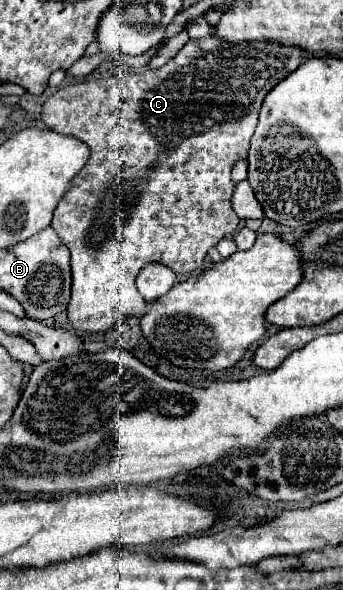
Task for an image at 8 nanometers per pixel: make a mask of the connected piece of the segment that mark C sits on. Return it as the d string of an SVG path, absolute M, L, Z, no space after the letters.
M213 35L213 37L201 39L201 41L189 41L173 59L169 59L159 69L147 69L145 73L135 73L135 75L117 75L117 77L101 79L101 81L75 83L75 85L59 89L55 95L51 95L45 101L43 113L41 113L43 123L49 129L53 129L55 133L73 135L73 137L85 141L89 145L89 149L91 149L89 163L75 177L75 181L71 183L69 191L59 201L59 205L55 209L55 215L53 215L53 221L51 221L51 227L59 233L59 237L63 239L63 243L71 251L73 285L71 285L71 301L69 301L69 307L67 307L67 317L69 317L69 323L73 325L73 329L77 333L109 333L119 321L123 321L127 317L145 315L147 303L139 295L139 291L135 287L135 279L137 279L137 273L147 263L159 261L159 263L167 265L167 267L175 269L175 273L195 271L203 263L205 253L211 247L215 247L219 239L223 239L227 235L233 235L239 229L239 217L235 215L235 211L231 207L231 197L233 197L233 189L235 189L235 183L231 179L231 169L235 165L235 159L247 157L249 139L251 139L251 135L255 131L259 109L261 109L261 103L263 103L265 95L281 79L285 79L293 69L299 67L301 57L303 57L303 51L299 47L283 47L279 43L265 43L265 41L227 43L227 41L223 41L223 39Z

